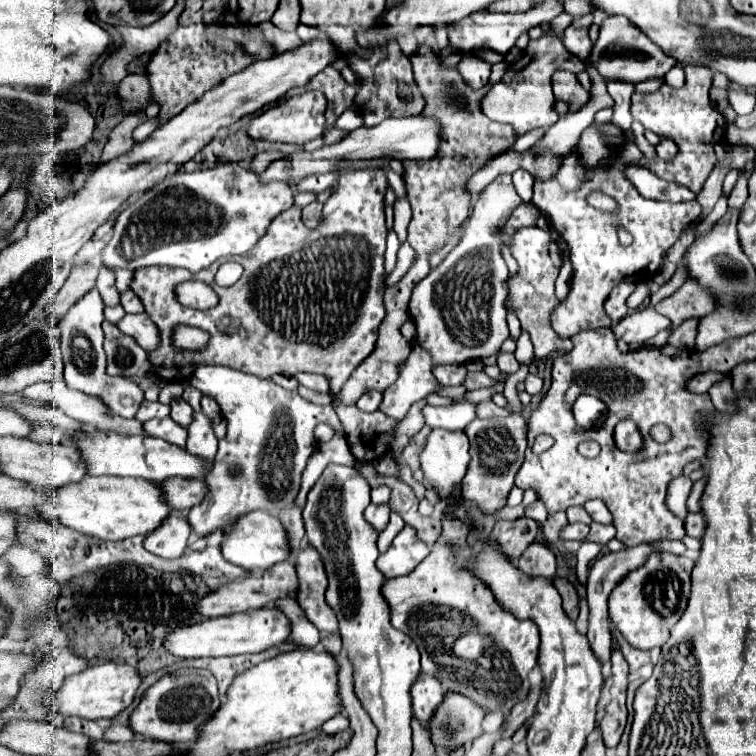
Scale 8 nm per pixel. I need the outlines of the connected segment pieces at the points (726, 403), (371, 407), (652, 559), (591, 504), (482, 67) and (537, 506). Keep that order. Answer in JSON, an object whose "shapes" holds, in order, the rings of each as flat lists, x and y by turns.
{"shapes":[[[725,372,725,378,715,382,711,388,709,388,709,396,711,396,711,402,713,406,719,410,719,412,731,412,731,400,733,400,733,388,731,388,731,378,729,374]],[[369,390,367,394,363,394,359,400,357,400,357,408,363,410,363,412,375,412,381,404,381,392,379,390]],[[651,554,641,568,635,568,635,572,629,572,611,590,609,618,617,626,617,630,631,644,635,644,635,648,651,650,667,642,671,628,683,616,689,600,691,570,693,570,693,562,685,556]],[[589,500,589,502,585,504,585,510,587,510,587,514,589,514,593,520,597,520,597,522,601,522,601,524,609,524,609,522,611,522,611,512,609,512,607,506,603,504,603,500]],[[473,54,463,56,455,68,469,88,483,88,491,74,491,64]],[[538,499,527,506,525,516,537,520,539,523,543,523,547,519,548,512,541,500]]]}

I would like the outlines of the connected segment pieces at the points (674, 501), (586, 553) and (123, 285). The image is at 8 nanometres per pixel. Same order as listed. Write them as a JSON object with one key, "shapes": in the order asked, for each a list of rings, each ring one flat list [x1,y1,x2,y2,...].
{"shapes":[[[677,476,669,486,667,486,667,508,677,516,685,518,687,516,687,496,691,490,691,480,687,476]],[[583,542,579,552,577,552,577,578,581,584,587,582,587,572,589,572,589,560,597,558,601,552,601,544,597,542]],[[115,270,115,278,117,278,117,288,121,292,127,292,129,286,131,286,131,280,133,280,133,272,129,272,129,270]]]}

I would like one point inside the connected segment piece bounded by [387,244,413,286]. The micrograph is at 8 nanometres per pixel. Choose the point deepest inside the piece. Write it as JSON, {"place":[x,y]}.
{"place":[405,259]}

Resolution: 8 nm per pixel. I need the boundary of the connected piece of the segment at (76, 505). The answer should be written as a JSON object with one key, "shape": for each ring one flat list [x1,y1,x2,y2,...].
{"shape":[[87,476,77,484,67,484,55,492,55,500,39,512,47,520,59,520,65,526,101,540,125,540,131,536,147,536,171,514,163,490,143,478]]}

